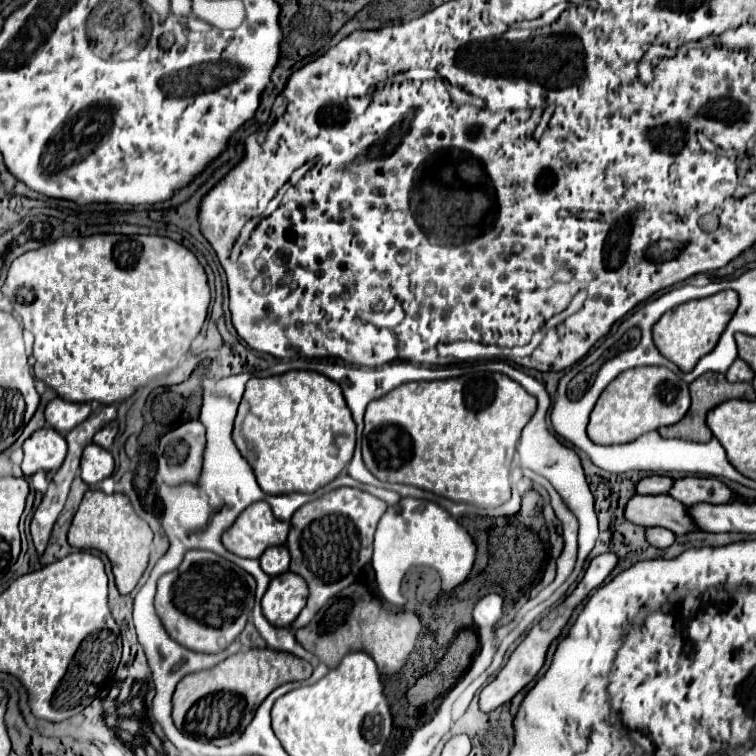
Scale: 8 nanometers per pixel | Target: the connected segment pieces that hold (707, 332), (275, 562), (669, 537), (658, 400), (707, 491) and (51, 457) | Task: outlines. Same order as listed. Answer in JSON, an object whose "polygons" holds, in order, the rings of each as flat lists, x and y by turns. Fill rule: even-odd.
{"polygons":[[[724,290,724,292,712,294,708,298,680,304,678,308,668,310,656,322,654,344,656,344,658,352,664,358,668,358,670,362,674,362,682,372,690,372,704,354,714,350,720,334,726,330,736,308,738,308,738,294,734,290]],[[272,546,260,556,260,566,268,576,278,576,290,566,290,552,286,546]],[[652,526,646,530,646,540,654,546,654,548,668,548,674,542,674,532,668,528,660,528,660,526]],[[664,366,630,368,616,376,600,394,588,424,588,436,596,444,626,444,638,436,682,420,690,406,688,384]],[[684,476,676,480,668,494,686,506,698,504,698,502,724,504,734,498,734,492,726,488,718,478,698,478,698,476,696,478]],[[46,426,36,430,30,438,24,440,24,460,22,472,24,476,32,476,38,470,52,472,58,470,66,456,66,440,54,428]]]}

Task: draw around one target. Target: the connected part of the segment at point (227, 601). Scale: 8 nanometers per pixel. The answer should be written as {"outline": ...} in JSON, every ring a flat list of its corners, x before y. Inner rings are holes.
{"outline":[[206,550,186,552,182,564,158,580,156,614,172,640,194,652,226,650,244,630,254,606,256,580,240,566]]}

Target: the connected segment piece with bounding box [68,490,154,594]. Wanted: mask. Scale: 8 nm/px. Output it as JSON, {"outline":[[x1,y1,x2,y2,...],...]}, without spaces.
{"outline":[[88,490,84,500,74,514,72,526,68,530,68,542,74,548,96,548,104,552,112,562,112,572,120,594,130,594,138,584,142,572,148,566,148,554,152,544,150,526,134,512,130,498,126,494,104,494,102,490]]}

